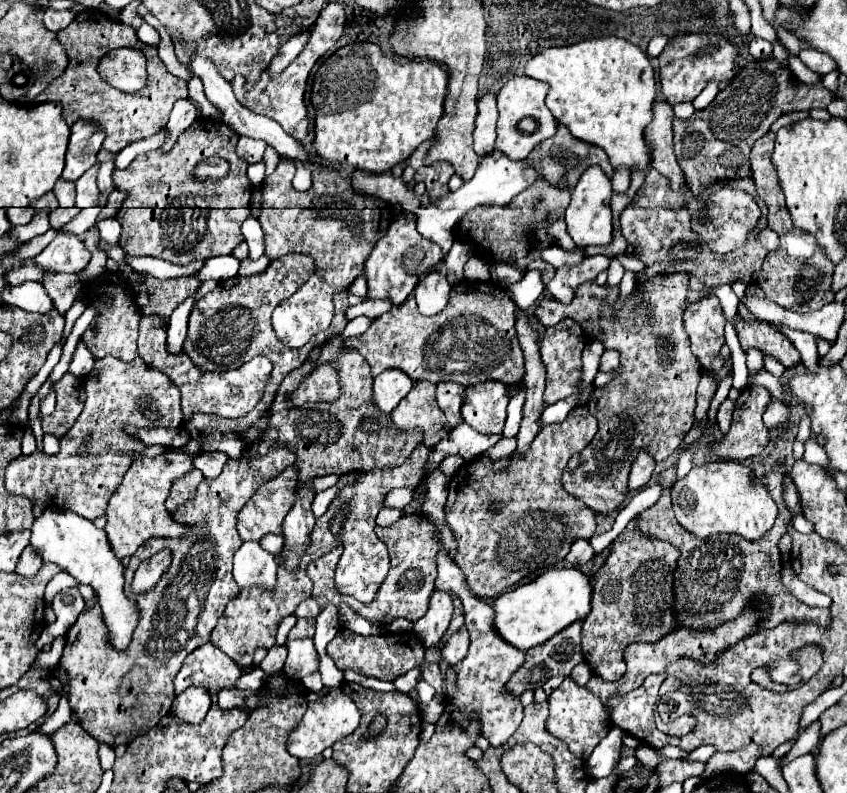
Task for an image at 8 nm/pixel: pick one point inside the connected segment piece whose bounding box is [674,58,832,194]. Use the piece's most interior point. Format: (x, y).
(714, 144)

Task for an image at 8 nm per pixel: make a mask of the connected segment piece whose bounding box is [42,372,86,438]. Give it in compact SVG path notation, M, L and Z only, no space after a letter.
M66 372L56 382L56 410L42 420L44 434L62 438L81 414L86 400L84 379Z

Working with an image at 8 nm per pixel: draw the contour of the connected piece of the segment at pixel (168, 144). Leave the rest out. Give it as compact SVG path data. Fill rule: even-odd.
M182 100L182 102L176 102L176 104L174 104L174 110L172 110L172 114L170 114L170 120L168 120L168 124L162 128L162 130L168 132L168 138L166 138L164 146L162 146L162 152L164 152L164 154L168 154L168 152L174 148L174 144L178 142L178 136L180 136L194 120L196 120L196 108L194 108L194 104L192 104L190 100Z

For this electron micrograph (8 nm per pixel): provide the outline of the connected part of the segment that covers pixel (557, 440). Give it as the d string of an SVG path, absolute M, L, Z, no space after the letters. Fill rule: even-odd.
M578 406L578 408L570 410L570 414L564 422L542 428L536 434L536 438L532 440L532 444L524 456L516 456L516 452L512 452L510 456L494 462L486 454L482 454L470 462L464 462L462 468L450 478L446 520L448 520L450 528L454 530L454 536L458 542L458 552L454 556L454 562L464 572L468 586L476 596L496 598L500 592L516 586L526 576L548 570L554 564L562 562L566 558L570 546L578 538L590 540L594 536L594 530L596 530L594 510L590 510L586 504L578 502L578 498L574 498L572 494L566 494L566 490L562 490L560 476L562 476L562 470L568 464L570 456L576 452L582 452L594 438L596 430L598 430L598 422L590 414L588 406ZM492 500L500 502L498 514L492 514L492 510L488 508L488 502L492 502Z

